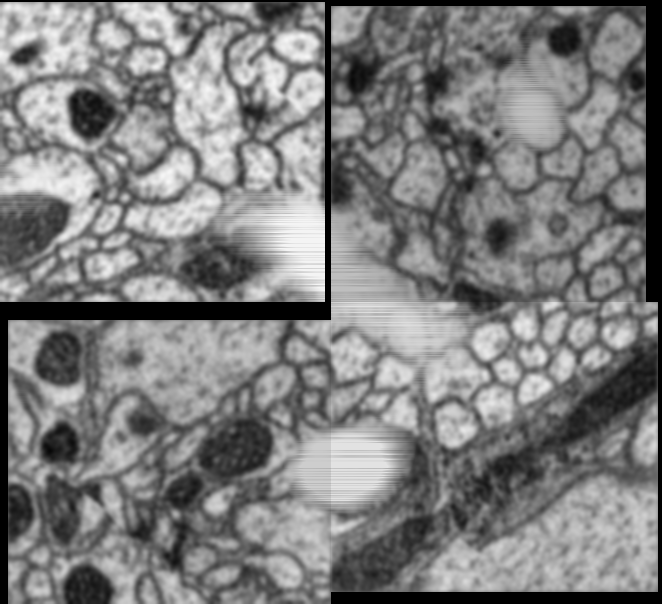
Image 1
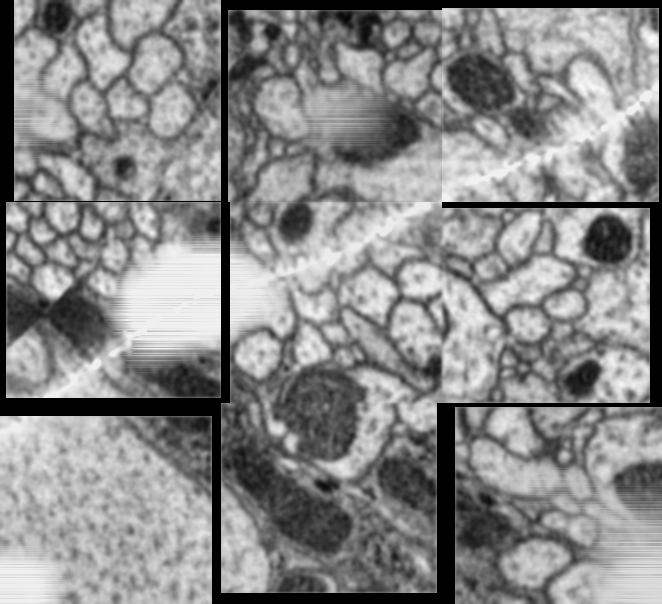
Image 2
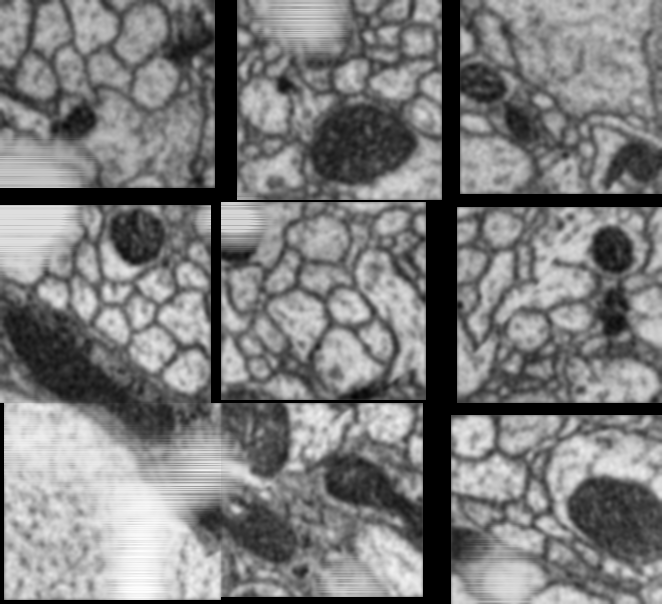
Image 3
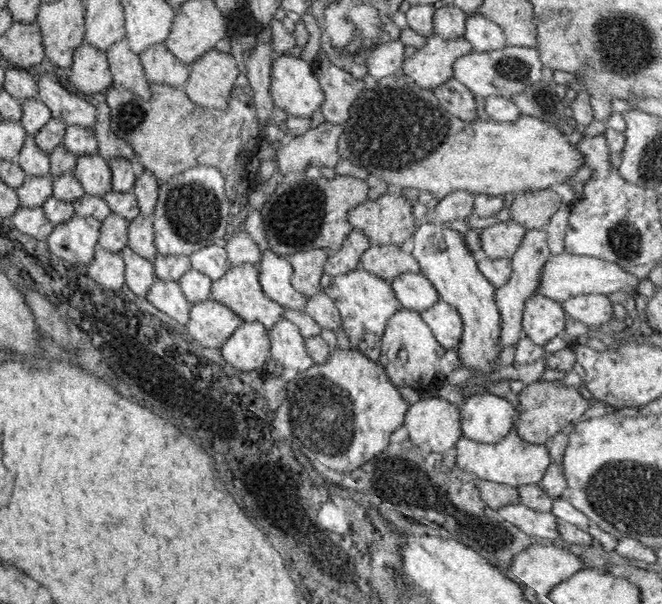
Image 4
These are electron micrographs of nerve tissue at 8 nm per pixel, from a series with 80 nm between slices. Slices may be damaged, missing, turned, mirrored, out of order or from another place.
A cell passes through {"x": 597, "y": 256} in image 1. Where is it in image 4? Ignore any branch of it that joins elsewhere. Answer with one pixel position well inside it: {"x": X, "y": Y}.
{"x": 73, "y": 110}

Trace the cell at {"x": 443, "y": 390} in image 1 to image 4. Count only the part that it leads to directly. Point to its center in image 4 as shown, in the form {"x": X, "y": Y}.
{"x": 240, "y": 291}

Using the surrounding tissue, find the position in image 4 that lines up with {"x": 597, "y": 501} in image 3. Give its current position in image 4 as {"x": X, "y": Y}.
{"x": 618, "y": 487}

